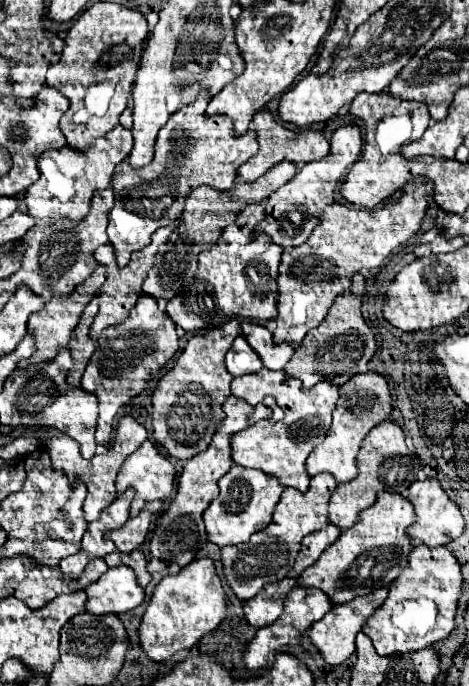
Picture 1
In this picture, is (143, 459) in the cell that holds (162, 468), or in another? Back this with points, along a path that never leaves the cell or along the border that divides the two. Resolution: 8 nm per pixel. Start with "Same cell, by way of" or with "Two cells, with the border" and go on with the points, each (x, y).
Same cell, by way of (153, 462)

